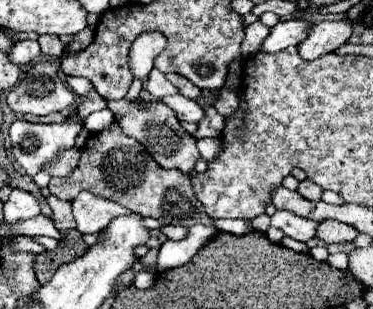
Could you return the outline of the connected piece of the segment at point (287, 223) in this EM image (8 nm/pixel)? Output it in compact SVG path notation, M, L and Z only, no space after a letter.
M276 211L272 217L270 217L270 225L280 229L284 235L292 237L292 239L298 239L298 241L308 241L316 235L316 225L314 221L308 221L308 219L302 219L290 211Z

